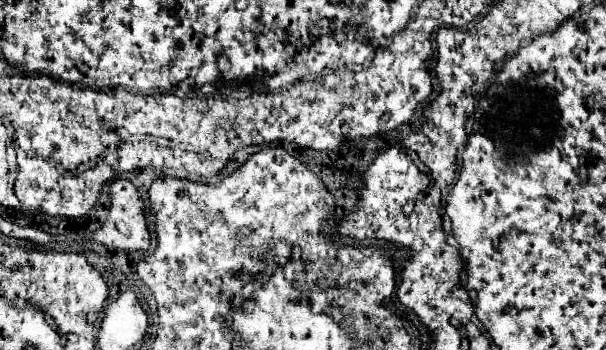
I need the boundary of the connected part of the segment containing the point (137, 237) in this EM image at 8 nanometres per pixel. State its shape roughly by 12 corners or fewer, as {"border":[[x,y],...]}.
{"border":[[128,179],[110,185],[116,247],[150,247],[144,203]]}

